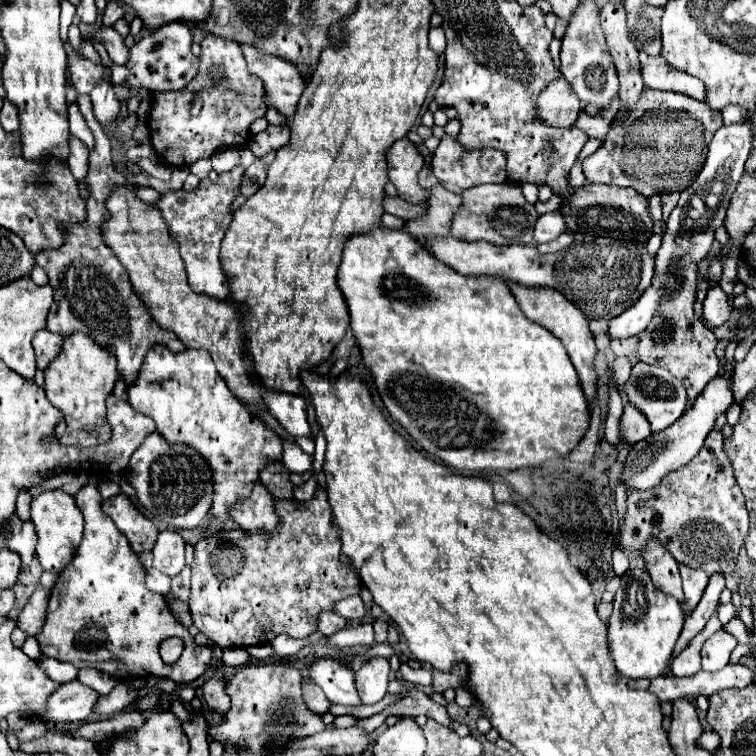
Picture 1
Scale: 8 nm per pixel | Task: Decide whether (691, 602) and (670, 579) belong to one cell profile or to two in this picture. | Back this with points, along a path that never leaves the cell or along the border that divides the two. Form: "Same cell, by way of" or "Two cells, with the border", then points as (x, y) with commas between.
Two cells, with the border (679, 565), (681, 583), (683, 584), (683, 602), (681, 603)

